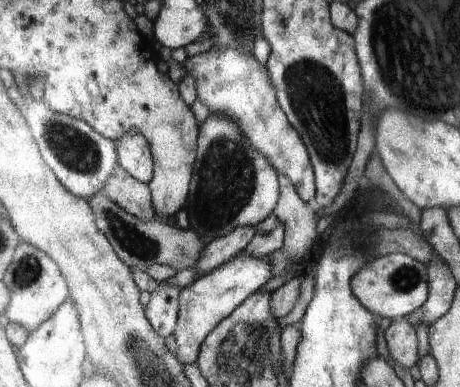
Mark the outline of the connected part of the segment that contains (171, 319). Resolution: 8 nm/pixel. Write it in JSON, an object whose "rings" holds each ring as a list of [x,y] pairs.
{"rings":[[[160,283],[160,288],[151,293],[146,307],[146,316],[150,324],[161,337],[168,338],[177,327],[180,318],[180,298],[182,289],[180,286]]]}

